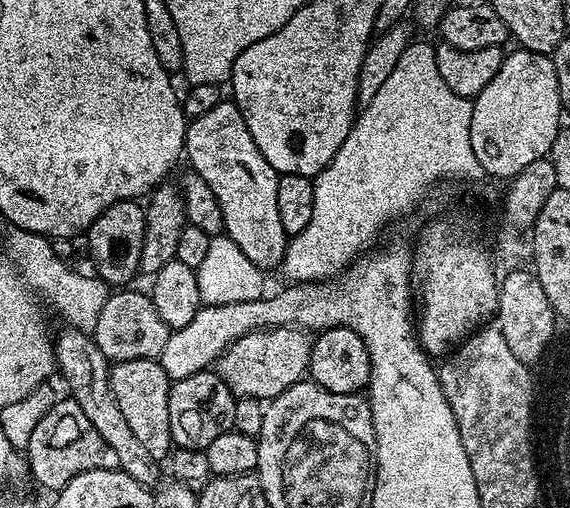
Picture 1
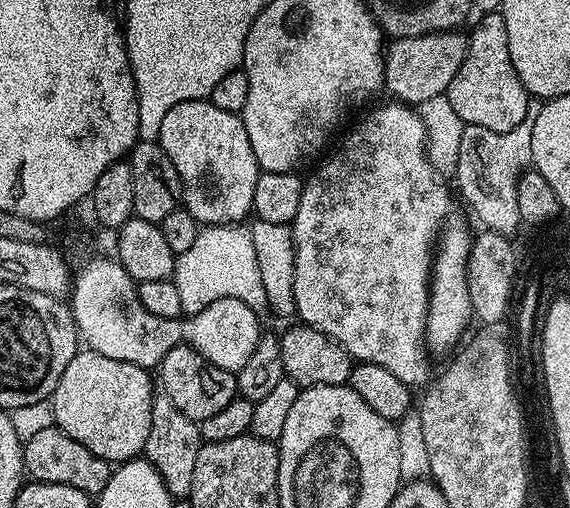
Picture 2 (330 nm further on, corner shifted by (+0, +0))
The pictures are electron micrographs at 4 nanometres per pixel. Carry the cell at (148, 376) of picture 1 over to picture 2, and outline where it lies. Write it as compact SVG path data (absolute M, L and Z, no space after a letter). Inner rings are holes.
M78 350L74 358L70 358L70 366L62 370L62 378L58 378L58 386L50 397L55 427L70 434L74 442L82 442L90 454L98 454L103 460L123 462L137 459L144 451L146 438L150 438L154 380L148 376L151 376L149 369L134 366L134 362L118 362L118 358L106 358L106 354Z

